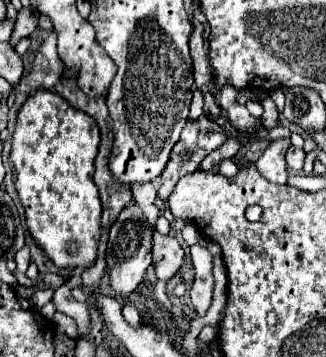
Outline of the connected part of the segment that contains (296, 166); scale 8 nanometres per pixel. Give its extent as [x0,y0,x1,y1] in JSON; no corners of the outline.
[287,146,305,172]

